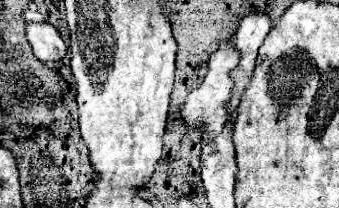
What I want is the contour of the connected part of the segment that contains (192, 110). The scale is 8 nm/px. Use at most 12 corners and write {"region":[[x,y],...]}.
{"region":[[229,40],[209,58],[205,82],[187,96],[181,116],[211,138],[227,120],[225,102],[237,56]]}

